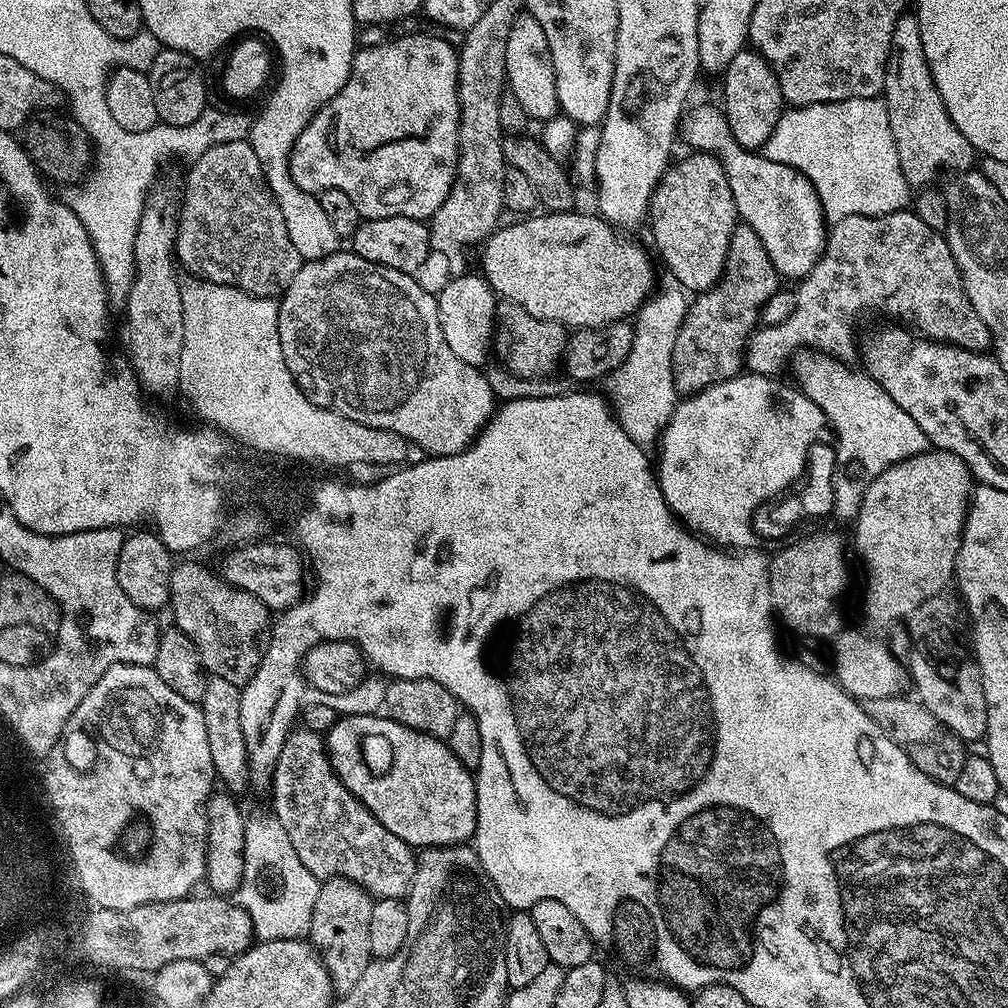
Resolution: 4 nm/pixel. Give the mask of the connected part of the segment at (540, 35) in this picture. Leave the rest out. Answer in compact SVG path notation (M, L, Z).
M522 14L510 26L510 39L506 45L507 87L522 104L529 121L545 122L557 115L558 86L554 74L554 62L550 58L550 46L546 42L546 30L530 15Z

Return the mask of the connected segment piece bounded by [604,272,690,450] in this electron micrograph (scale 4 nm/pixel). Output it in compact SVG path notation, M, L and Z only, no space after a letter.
M665 273L634 318L635 338L630 354L624 363L608 374L604 382L607 399L622 430L645 450L659 441L678 403L673 376L674 347L689 303L687 293L674 276Z

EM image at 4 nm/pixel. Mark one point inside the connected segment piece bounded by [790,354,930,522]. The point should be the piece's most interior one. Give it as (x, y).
(871, 432)

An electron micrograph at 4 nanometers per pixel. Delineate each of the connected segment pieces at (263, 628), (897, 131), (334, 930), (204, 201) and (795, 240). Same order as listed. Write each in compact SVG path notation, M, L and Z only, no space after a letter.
M192 558L185 564L177 563L172 570L172 577L170 578L170 594L172 595L170 601L170 609L172 608L172 616L174 619L175 627L182 630L182 634L186 634L186 638L190 638L190 642L194 642L194 646L198 650L200 655L200 662L205 673L217 676L218 678L224 678L226 682L232 682L243 686L246 681L256 673L257 668L260 666L260 659L264 656L264 650L268 647L268 641L270 639L270 629L274 623L273 617L270 615L270 610L260 601L258 598L254 598L254 594L246 594L241 588L235 588L230 586L225 580L221 578L215 571L212 572L208 568L203 568L200 564L195 564Z
M900 15L894 26L882 99L888 107L890 134L894 134L894 142L898 146L898 162L909 189L927 189L931 185L928 183L939 172L952 171L952 174L959 174L973 167L974 149L970 142L966 142L962 130L954 126L942 102L942 94L938 94L938 86L934 86L934 78L922 50L920 21L915 15Z
M341 876L328 877L318 890L318 902L314 902L314 914L306 936L332 975L337 993L354 990L358 978L362 978L362 970L366 970L373 959L370 950L370 910L373 903L373 897L365 888Z
M224 140L220 144L210 146L200 156L191 161L192 169L188 172L188 181L182 188L182 203L180 205L180 222L176 226L176 250L175 259L179 267L184 268L189 273L189 277L197 280L209 280L215 284L225 284L234 286L238 290L248 292L252 296L279 297L294 282L294 274L298 274L301 266L298 249L294 247L294 242L290 242L290 233L286 231L286 222L282 219L282 210L278 210L278 202L262 174L262 162L258 162L258 154L254 154L251 144L247 140Z
M712 104L691 105L681 117L680 136L697 151L711 152L726 172L737 217L750 226L783 278L801 280L817 264L824 252L828 224L821 200L806 177L792 167L771 162L761 153L738 146L721 107Z

